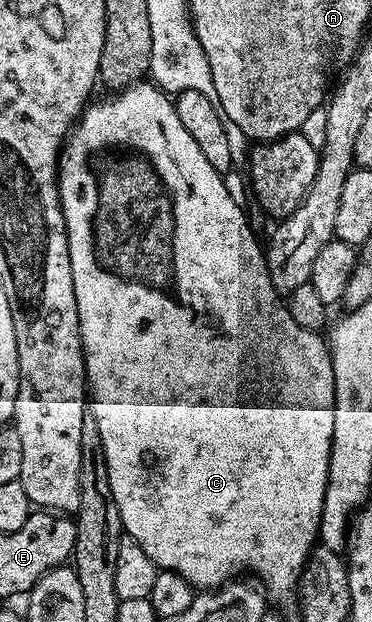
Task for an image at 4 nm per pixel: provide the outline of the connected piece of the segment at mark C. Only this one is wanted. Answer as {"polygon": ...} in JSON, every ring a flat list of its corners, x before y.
{"polygon":[[138,81,133,86,110,94,108,97,110,99,101,99,98,103,96,101,90,102,82,111,73,130,69,132,61,148,61,158,57,168,57,192,61,198,61,212,65,222,67,245,71,257,71,281,75,285,75,303,79,313,79,333,85,354,85,382,88,394,91,396,91,414,99,427,99,437,103,441,103,453,107,461,107,477,111,477,111,493,115,497,115,505,119,509,124,534,141,546,143,553,147,553,147,557,151,557,151,561,157,568,179,573,179,577,187,580,194,589,216,588,219,583,217,571,229,571,232,567,245,567,250,563,257,570,257,575,261,578,262,583,260,586,270,600,285,599,288,595,290,598,296,592,301,571,305,568,305,562,309,560,309,554,313,552,313,548,318,542,321,530,321,514,323,513,323,497,327,493,331,441,335,433,335,373,331,369,329,344,324,334,308,331,299,325,295,325,295,321,291,321,288,306,271,285,271,277,267,273,267,265,265,264,265,252,262,244,257,244,257,239,253,236,248,221,245,220,246,212,239,205,235,205,235,201,231,201,222,172,212,167,207,161,207,157,203,157,199,145,195,145,191,133,187,133,187,129,183,129,183,121,179,121,179,113,174,100,149,81]]}

